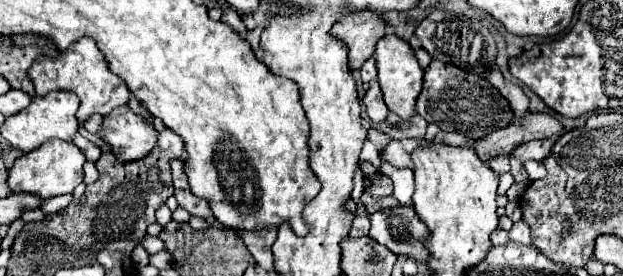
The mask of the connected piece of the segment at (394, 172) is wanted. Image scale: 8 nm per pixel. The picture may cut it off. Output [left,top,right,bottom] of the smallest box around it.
[382,161,415,205]

